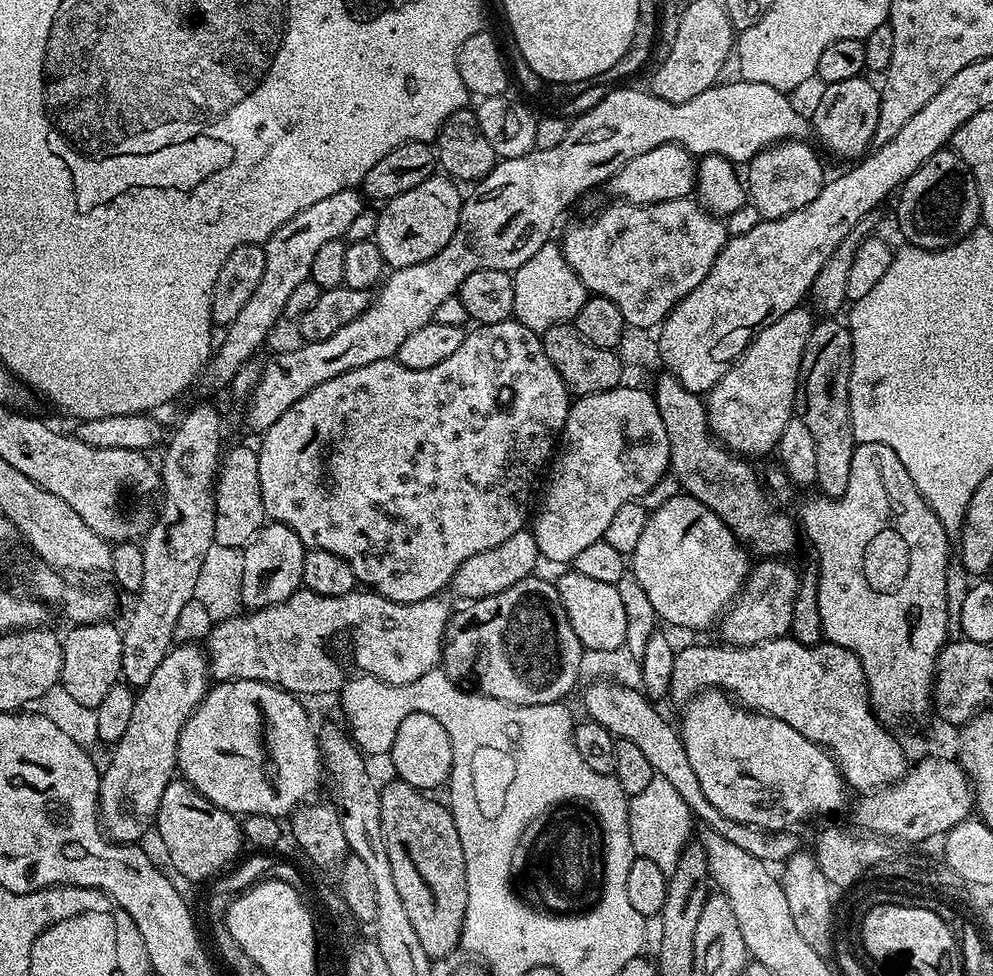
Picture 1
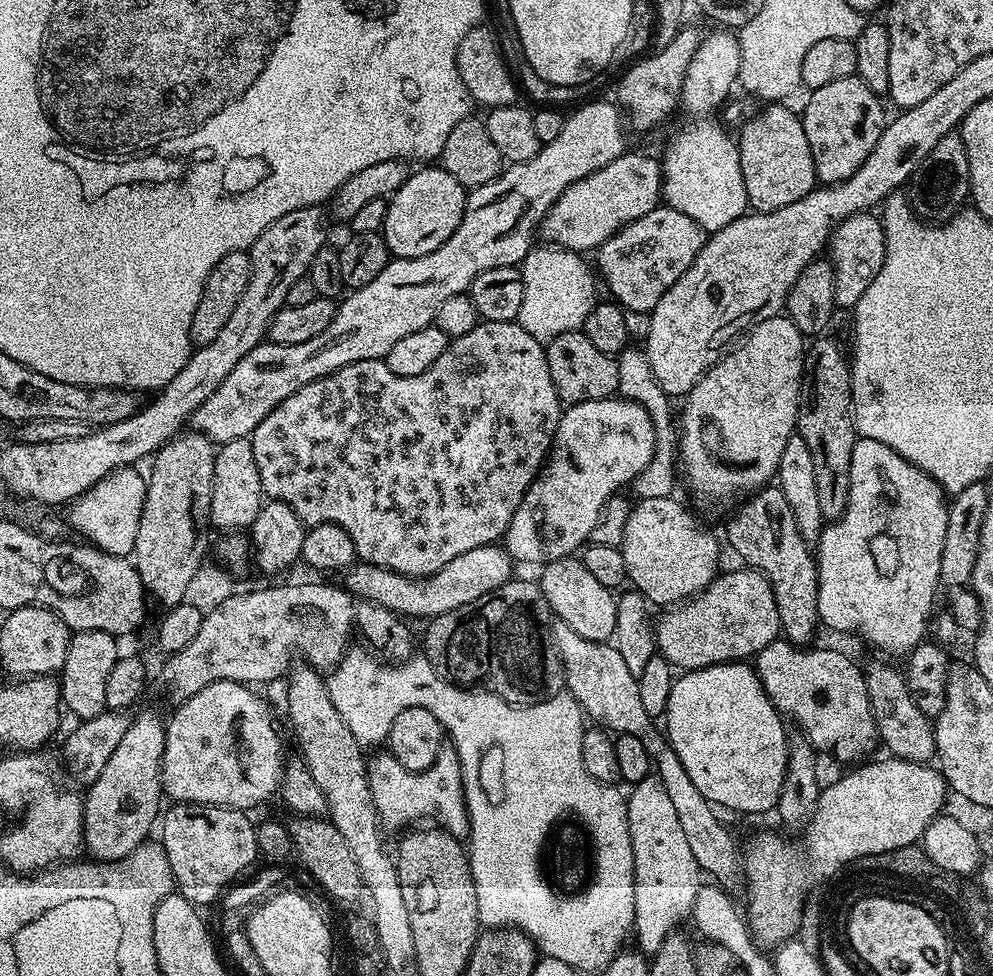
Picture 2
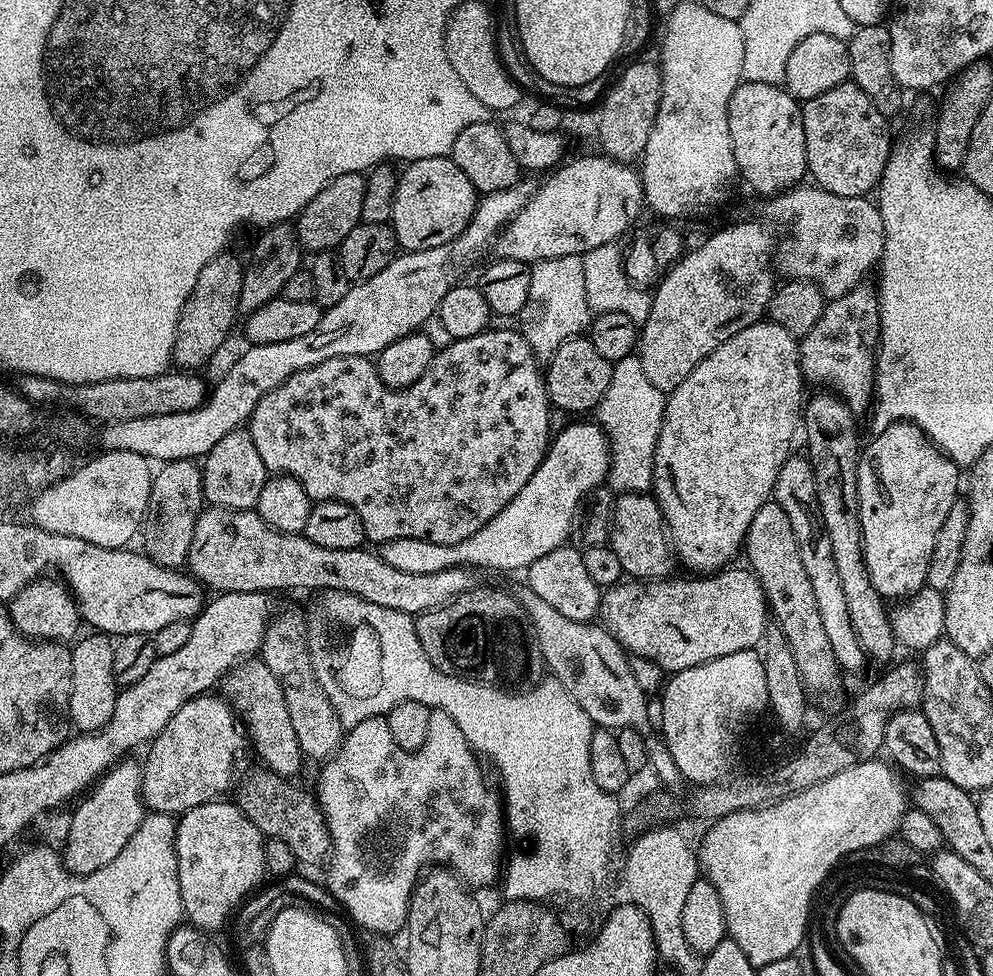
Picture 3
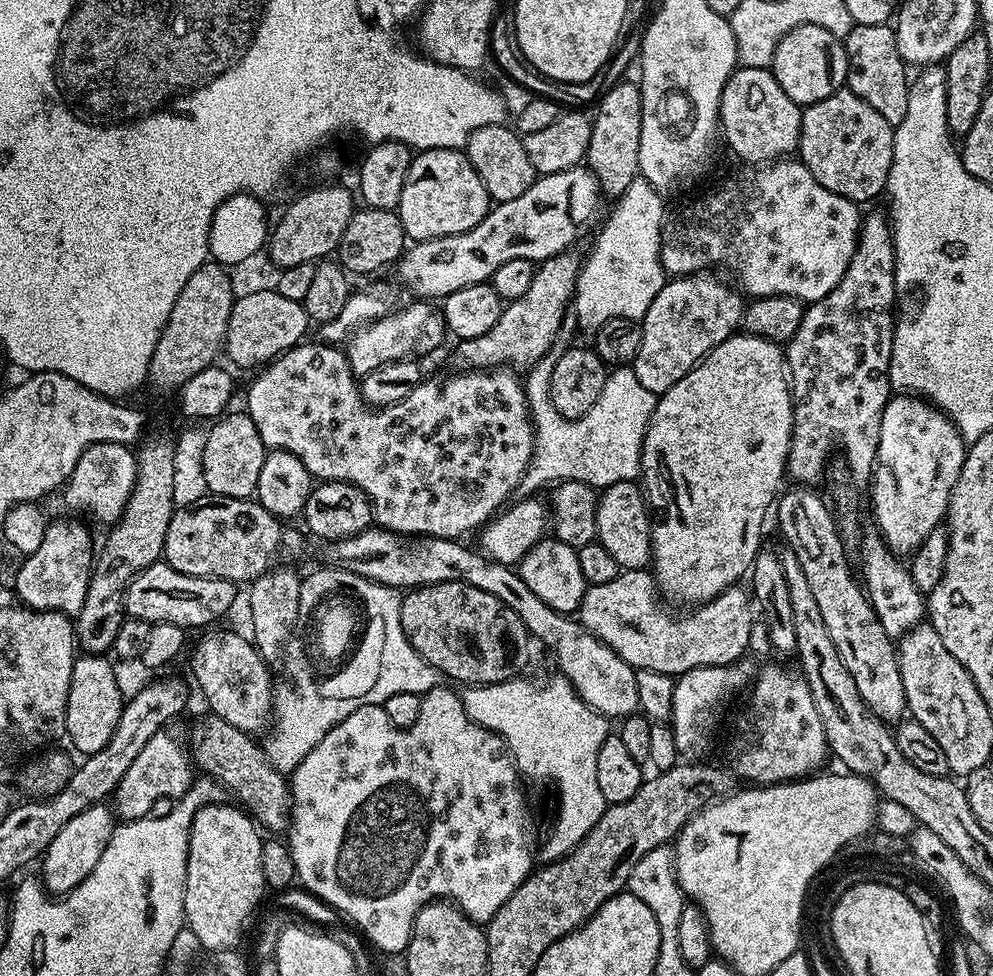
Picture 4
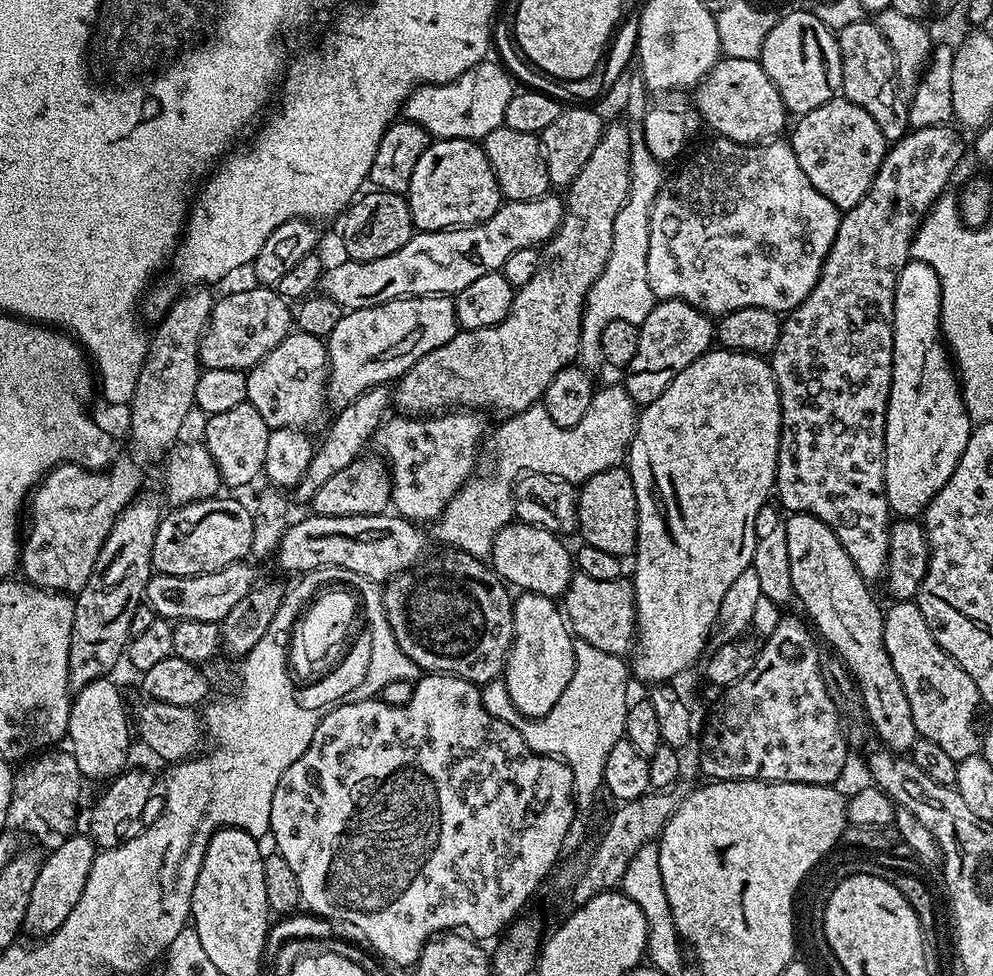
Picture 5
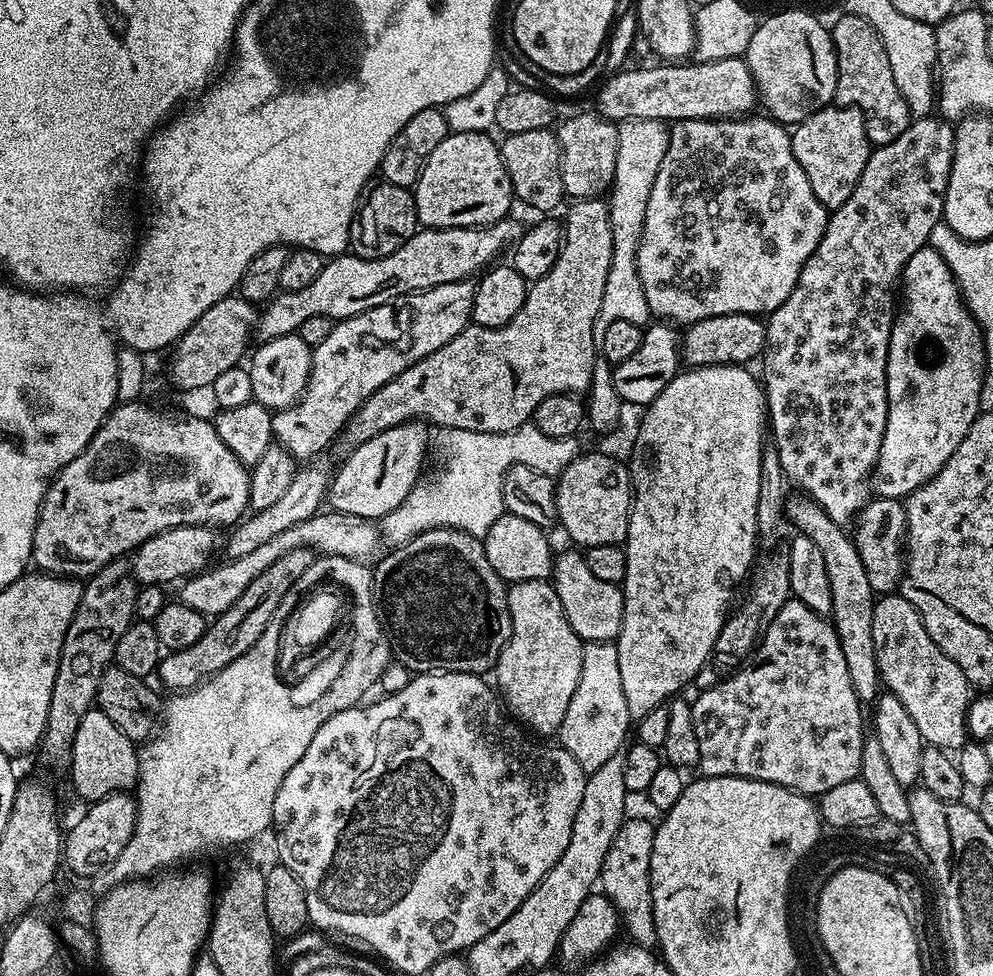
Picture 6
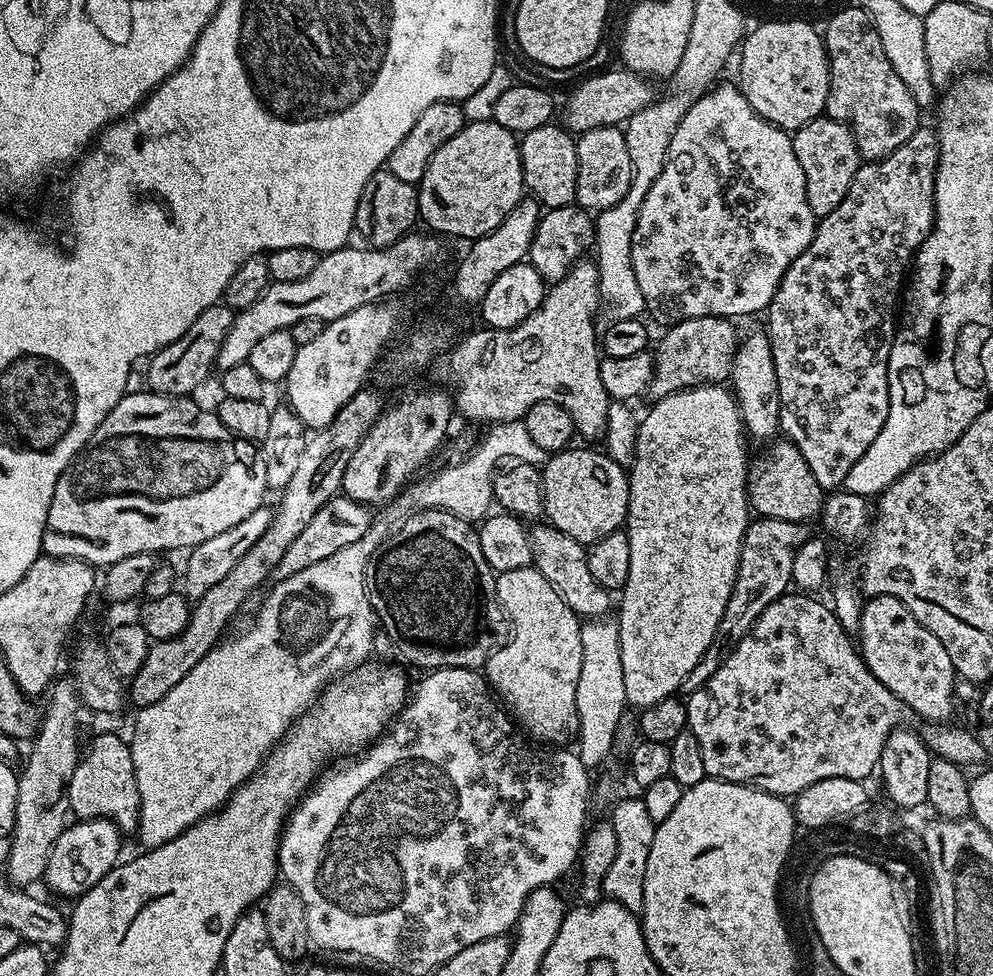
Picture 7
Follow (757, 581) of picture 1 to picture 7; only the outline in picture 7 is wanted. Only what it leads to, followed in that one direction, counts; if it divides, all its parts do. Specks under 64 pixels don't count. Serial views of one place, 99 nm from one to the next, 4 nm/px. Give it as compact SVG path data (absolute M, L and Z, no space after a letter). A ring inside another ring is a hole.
M551 526L544 528L533 527L530 535L532 537L532 564L558 590L558 594L581 618L604 618L609 615L608 607L613 607L609 589L594 582L594 574L590 574L588 565L588 548L579 544L570 534L562 534L562 530ZM536 528L536 529L535 529Z

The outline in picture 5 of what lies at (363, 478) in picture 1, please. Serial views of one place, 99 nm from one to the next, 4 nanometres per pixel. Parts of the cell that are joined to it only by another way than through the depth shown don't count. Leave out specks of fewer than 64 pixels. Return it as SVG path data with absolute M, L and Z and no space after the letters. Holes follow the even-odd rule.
M299 330L289 332L266 358L247 369L247 403L262 414L268 429L312 430L324 416L328 404L328 346L321 337ZM448 410L443 414L433 414L427 418L396 414L385 419L379 430L372 435L370 444L373 449L376 447L381 452L377 453L387 461L388 471L392 478L390 504L395 515L413 522L421 522L420 520L435 522L448 509L449 502L458 494L460 487L467 480L472 479L477 471L476 455L480 452L480 439L484 436L483 418L485 419L476 410Z

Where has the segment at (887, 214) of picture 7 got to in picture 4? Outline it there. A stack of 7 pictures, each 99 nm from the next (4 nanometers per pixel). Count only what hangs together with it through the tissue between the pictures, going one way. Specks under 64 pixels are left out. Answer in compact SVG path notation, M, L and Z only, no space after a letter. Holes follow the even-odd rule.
M872 212L869 216L867 213L863 217L860 241L856 244L854 258L850 258L846 274L842 274L842 282L838 282L826 298L813 300L805 307L802 322L798 330L794 330L794 338L786 345L786 367L792 389L792 437L786 476L800 486L816 486L819 480L825 479L835 444L844 451L843 463L848 465L849 474L857 485L867 485L876 467L882 414L894 392L888 371L894 327L892 303L898 295L892 226L889 217L881 212ZM871 531L863 533L858 549L860 560L864 563L862 584L874 614L878 614L878 622L882 622L882 630L886 630L886 634L893 642L898 642L911 628L918 627L925 619L926 596L918 590L918 586L914 586L911 571L905 565L904 568L900 565L903 563L896 553L889 550L879 531Z

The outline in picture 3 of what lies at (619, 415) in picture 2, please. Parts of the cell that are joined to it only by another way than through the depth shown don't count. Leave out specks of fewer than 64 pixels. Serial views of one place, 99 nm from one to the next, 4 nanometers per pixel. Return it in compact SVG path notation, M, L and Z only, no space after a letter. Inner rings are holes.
M568 424L551 439L548 452L538 470L534 470L530 482L526 482L526 486L522 486L522 490L514 494L509 504L494 518L490 518L490 522L482 526L478 534L457 544L434 544L416 538L400 538L379 545L378 555L382 562L386 562L386 566L394 566L394 570L402 570L405 574L438 574L438 570L461 566L471 566L476 570L493 568L496 572L516 572L519 568L520 571L527 570L531 564L538 562L538 558L542 558L542 554L550 554L550 550L565 547L569 543L568 535L571 532L573 535L582 505L608 479L609 459L608 437L599 424Z

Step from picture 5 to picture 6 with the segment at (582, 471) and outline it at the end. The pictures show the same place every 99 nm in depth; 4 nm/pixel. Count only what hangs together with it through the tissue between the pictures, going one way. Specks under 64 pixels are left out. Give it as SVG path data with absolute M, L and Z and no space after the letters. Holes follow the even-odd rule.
M531 422L512 432L441 428L435 433L434 440L440 443L440 469L429 480L424 478L417 482L402 503L382 517L378 527L385 541L413 540L418 534L435 528L457 528L483 538L490 526L505 515L502 482L510 466L525 464L556 478L582 452L576 436L546 438L546 434Z

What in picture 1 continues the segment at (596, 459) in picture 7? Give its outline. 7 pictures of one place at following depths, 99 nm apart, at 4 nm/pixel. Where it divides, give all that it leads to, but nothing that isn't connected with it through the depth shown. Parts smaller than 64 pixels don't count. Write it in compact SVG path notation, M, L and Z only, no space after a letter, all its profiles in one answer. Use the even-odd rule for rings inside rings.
M681 494L649 511L646 530L642 530L638 546L630 553L630 570L634 578L638 578L642 590L646 590L663 623L665 620L676 628L708 628L723 617L739 594L750 571L750 553L714 510L690 495Z

